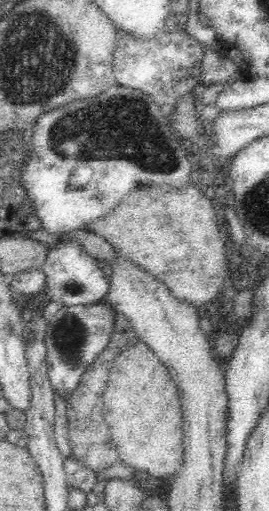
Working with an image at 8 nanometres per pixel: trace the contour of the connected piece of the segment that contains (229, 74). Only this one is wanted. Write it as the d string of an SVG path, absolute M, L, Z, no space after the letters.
M205 46L204 54L200 71L201 77L199 77L200 84L207 86L224 82L231 83L241 77L234 60L225 57L222 60L218 49Z

